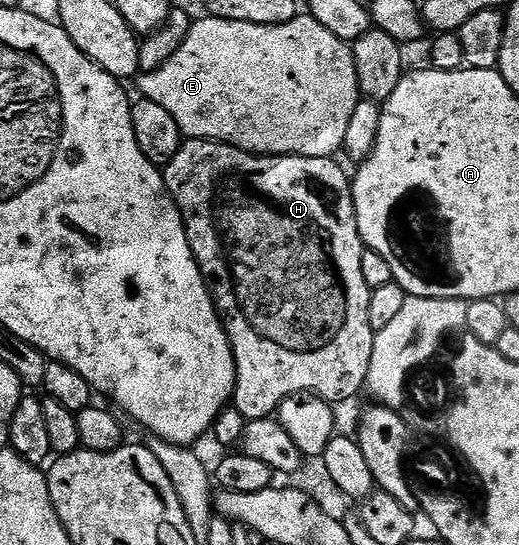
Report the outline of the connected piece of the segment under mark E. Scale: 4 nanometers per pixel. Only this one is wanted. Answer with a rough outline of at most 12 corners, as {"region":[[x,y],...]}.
{"region":[[195,21],[139,73],[187,139],[329,158],[360,100],[324,24]]}

